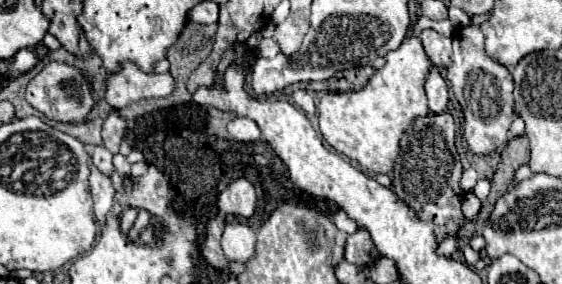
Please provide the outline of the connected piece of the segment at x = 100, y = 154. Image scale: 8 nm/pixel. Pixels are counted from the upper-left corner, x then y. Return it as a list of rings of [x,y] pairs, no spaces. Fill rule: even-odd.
[[[96,145],[92,151],[92,163],[94,163],[94,167],[102,173],[102,175],[106,175],[106,177],[112,177],[112,173],[114,173],[114,165],[112,165],[112,153],[108,151],[108,149],[104,149],[102,145]]]

